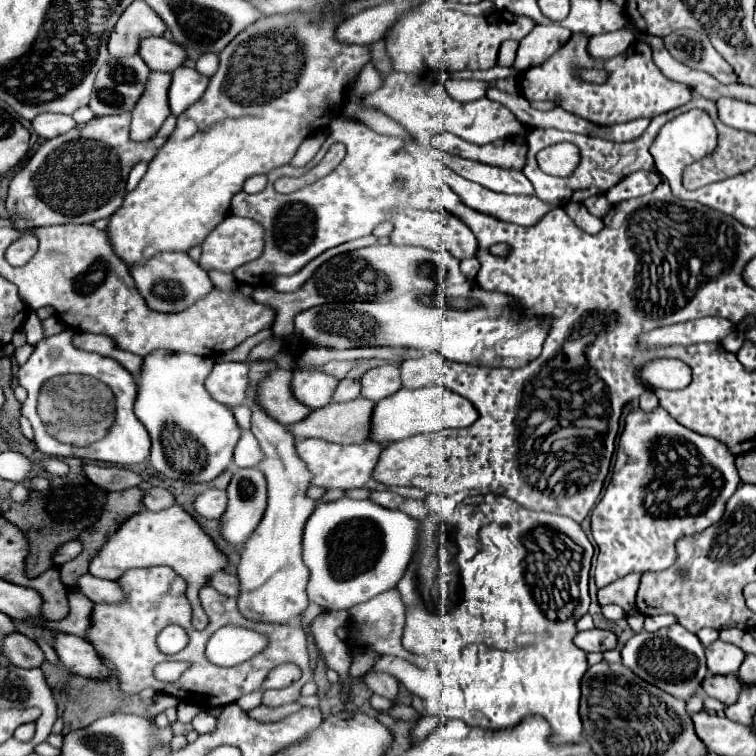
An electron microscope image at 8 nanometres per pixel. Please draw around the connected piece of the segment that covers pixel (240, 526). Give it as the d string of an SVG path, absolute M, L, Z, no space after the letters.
M234 469L226 491L228 509L222 517L222 533L232 545L244 545L266 511L264 473L260 469Z

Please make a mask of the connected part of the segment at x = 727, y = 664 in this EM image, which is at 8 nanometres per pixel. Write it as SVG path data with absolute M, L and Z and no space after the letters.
M716 639L710 647L706 647L706 659L708 659L708 669L712 673L734 675L738 673L744 661L744 651L732 643Z

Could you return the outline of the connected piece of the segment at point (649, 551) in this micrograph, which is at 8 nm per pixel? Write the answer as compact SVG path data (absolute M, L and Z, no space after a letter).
M660 405L646 413L640 407L630 409L626 415L626 425L618 441L618 455L612 469L612 479L592 511L592 535L598 543L598 565L596 565L596 585L606 587L628 573L642 571L664 571L676 563L675 543L680 537L700 533L706 527L720 521L724 515L724 505L728 497L738 489L740 477L734 467L732 453L712 437L704 437L676 423L668 411Z

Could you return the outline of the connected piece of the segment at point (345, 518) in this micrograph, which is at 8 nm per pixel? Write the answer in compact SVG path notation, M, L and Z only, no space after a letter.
M340 497L320 503L304 527L302 555L310 569L308 599L324 611L348 611L388 589L404 575L418 543L418 523L404 511L384 509L374 501Z

